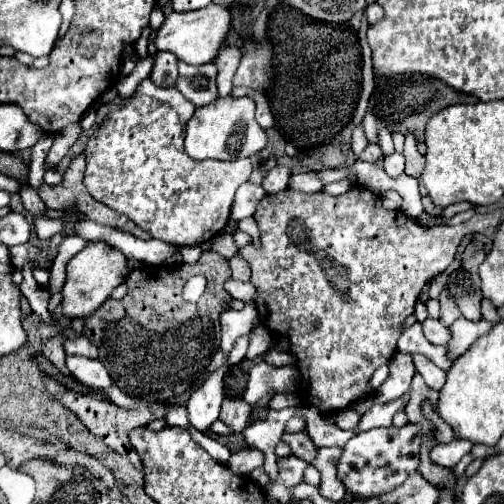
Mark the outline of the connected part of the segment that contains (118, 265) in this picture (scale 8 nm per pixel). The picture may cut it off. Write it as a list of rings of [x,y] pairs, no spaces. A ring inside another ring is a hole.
[[[102,240],[88,242],[70,262],[66,264],[66,282],[62,288],[62,312],[68,318],[86,318],[98,310],[110,296],[110,292],[122,284],[130,274],[128,258]]]

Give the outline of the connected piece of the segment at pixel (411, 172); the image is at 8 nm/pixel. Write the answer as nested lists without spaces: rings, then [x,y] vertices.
[[[412,134],[406,136],[406,144],[404,144],[404,158],[406,158],[406,174],[420,180],[420,172],[424,166],[424,156],[418,152],[416,148],[416,140]]]

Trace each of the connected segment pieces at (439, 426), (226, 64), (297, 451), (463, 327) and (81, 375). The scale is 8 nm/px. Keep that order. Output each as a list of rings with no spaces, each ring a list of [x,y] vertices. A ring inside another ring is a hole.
[[[426,402],[424,404],[424,414],[428,416],[428,420],[434,424],[434,428],[436,428],[436,442],[438,444],[444,444],[444,442],[448,442],[448,440],[452,440],[452,430],[450,430],[450,426],[446,426],[446,422],[442,422],[440,418],[438,418],[438,414],[434,412],[434,408]]]
[[[228,46],[222,48],[222,54],[218,54],[218,60],[214,60],[214,64],[218,66],[218,92],[220,96],[230,96],[232,92],[232,76],[240,64],[242,58],[242,50],[236,46]]]
[[[286,432],[286,434],[282,436],[282,440],[290,444],[294,456],[298,456],[298,458],[302,458],[302,460],[306,460],[306,462],[312,462],[312,460],[316,458],[318,448],[314,446],[314,442],[308,438],[306,432],[298,432],[298,434],[288,434],[288,432]]]
[[[458,318],[454,324],[452,324],[452,340],[446,344],[450,350],[452,350],[452,356],[460,356],[464,354],[474,340],[478,340],[478,336],[486,334],[492,330],[492,322],[488,320],[478,320],[478,322],[472,322],[472,320],[466,320],[466,318]]]
[[[66,356],[66,368],[88,388],[92,390],[106,390],[112,380],[106,372],[106,368],[102,366],[102,362],[98,358],[84,358],[84,356]]]

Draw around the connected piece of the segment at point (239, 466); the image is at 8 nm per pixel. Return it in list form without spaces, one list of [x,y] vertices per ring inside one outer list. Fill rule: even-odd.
[[[256,448],[234,452],[228,460],[228,468],[240,476],[248,476],[254,468],[260,468],[262,464],[264,464],[264,454]]]

